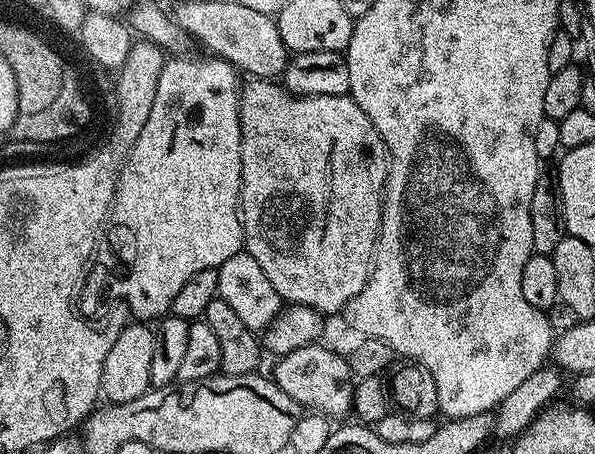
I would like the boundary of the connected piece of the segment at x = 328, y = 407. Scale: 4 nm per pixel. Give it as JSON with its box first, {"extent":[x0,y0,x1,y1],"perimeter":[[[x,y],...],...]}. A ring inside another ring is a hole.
{"extent":[272,343,354,418],"perimeter":[[[320,343],[309,344],[300,350],[292,350],[292,354],[277,357],[278,365],[274,368],[272,379],[275,384],[288,394],[303,409],[327,418],[342,416],[351,411],[354,402],[354,385],[350,371],[349,359],[340,354],[326,350]]]}

